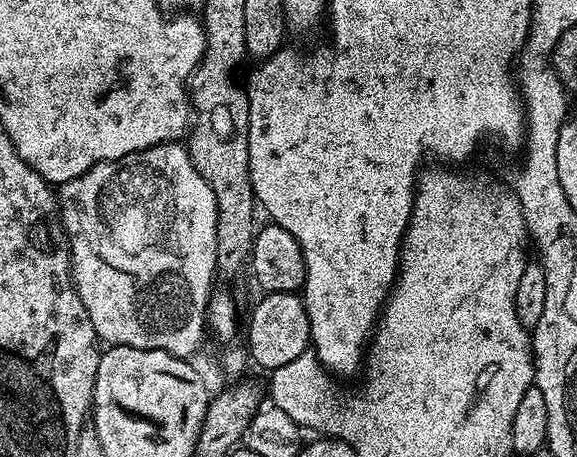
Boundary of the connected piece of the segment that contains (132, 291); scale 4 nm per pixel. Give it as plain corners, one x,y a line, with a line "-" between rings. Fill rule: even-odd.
179,141
174,143
158,143
155,147
150,147
144,151
129,153
124,159
110,159
108,163
93,165
81,177
64,183
58,188
57,214
63,224
63,230
67,232
69,246
71,248
71,282
74,283
75,292
81,297
81,305
85,305
85,313
89,313
89,321
93,321
93,329
100,340
102,340
104,344
114,345
116,347
140,347
141,349
149,349
150,351
164,351
170,355
177,355
180,357
191,357
191,354
198,349
199,342
203,339
203,331
205,332
205,324
207,321
207,304
213,294
211,282
217,279
215,262
217,261
217,225
219,224
219,218
217,217
217,201
213,197
213,189
209,189
205,177
201,177
201,173
197,173
197,169
189,157
186,146

